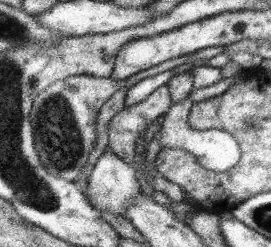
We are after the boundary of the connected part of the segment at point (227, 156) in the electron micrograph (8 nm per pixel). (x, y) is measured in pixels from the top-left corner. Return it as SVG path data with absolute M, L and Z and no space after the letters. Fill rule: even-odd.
M189 95L177 103L172 103L169 109L164 113L163 122L159 131L159 139L157 143L160 145L160 151L164 147L167 149L179 148L187 153L191 153L199 165L209 171L221 173L227 169L231 169L237 161L239 161L239 144L231 137L230 133L223 131L194 131L187 123L188 111L190 110L192 101Z

